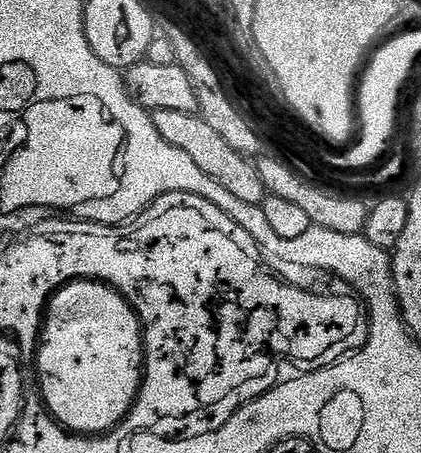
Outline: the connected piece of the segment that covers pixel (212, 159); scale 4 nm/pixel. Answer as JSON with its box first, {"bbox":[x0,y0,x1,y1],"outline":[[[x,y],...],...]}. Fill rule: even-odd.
{"bbox":[152,109,268,205],"outline":[[[160,109],[153,112],[152,118],[160,137],[164,137],[168,145],[176,145],[176,149],[188,153],[188,157],[192,157],[192,161],[196,161],[196,165],[200,165],[200,169],[212,177],[212,181],[224,185],[224,189],[228,189],[240,201],[248,201],[248,205],[259,205],[266,198],[268,192],[264,181],[260,181],[257,166],[236,149],[232,149],[201,115],[179,113],[177,109]]]}

